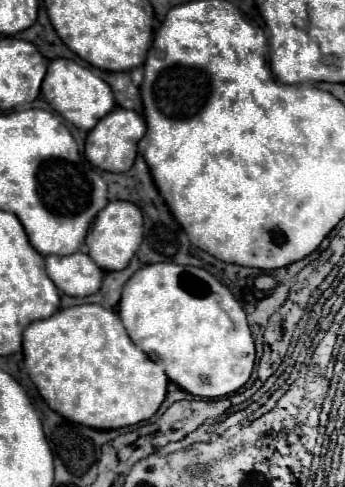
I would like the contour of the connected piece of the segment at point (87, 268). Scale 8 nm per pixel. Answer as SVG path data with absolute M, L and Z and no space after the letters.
M84 252L46 256L46 274L60 292L78 298L98 292L104 278L104 270L100 270Z

